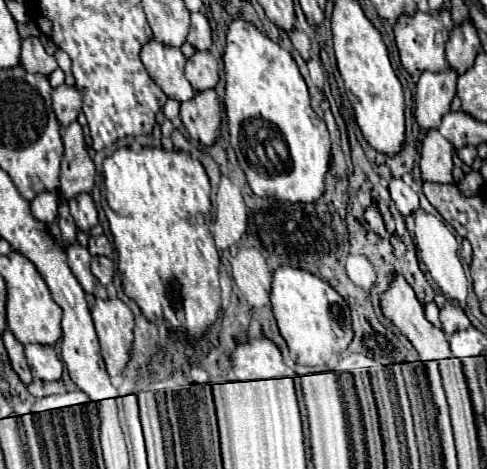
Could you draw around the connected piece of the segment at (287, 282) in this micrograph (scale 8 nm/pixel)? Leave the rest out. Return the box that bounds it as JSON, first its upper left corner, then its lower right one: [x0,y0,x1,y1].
[271,267,353,365]

